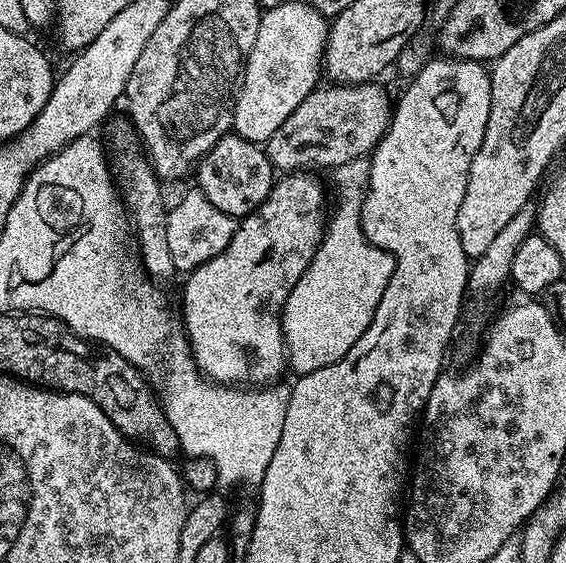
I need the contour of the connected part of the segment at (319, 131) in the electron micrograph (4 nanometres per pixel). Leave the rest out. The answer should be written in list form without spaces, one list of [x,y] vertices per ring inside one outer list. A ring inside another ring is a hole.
[[[375,80],[358,84],[327,84],[327,87],[324,85],[309,92],[309,96],[293,108],[293,116],[289,116],[289,120],[285,120],[285,124],[281,124],[281,128],[277,128],[277,132],[273,132],[271,139],[265,143],[267,159],[276,171],[315,172],[318,166],[338,168],[355,158],[370,155],[375,145],[383,139],[393,113],[393,98],[379,84]]]

